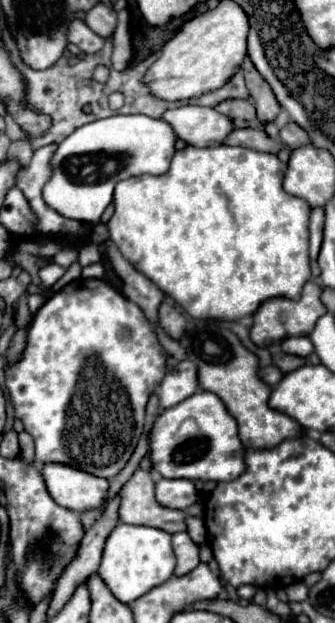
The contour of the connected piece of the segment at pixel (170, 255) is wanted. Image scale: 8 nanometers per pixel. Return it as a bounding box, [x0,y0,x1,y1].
[108,146,310,320]

